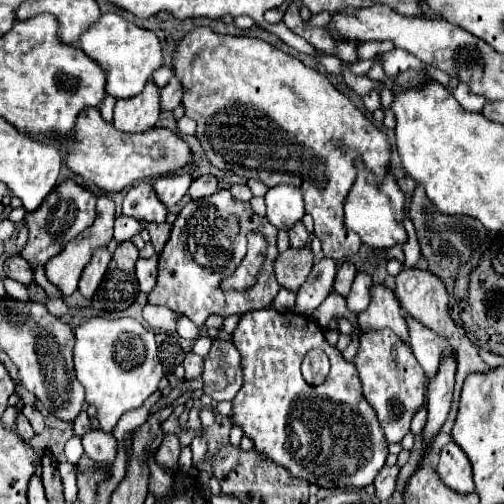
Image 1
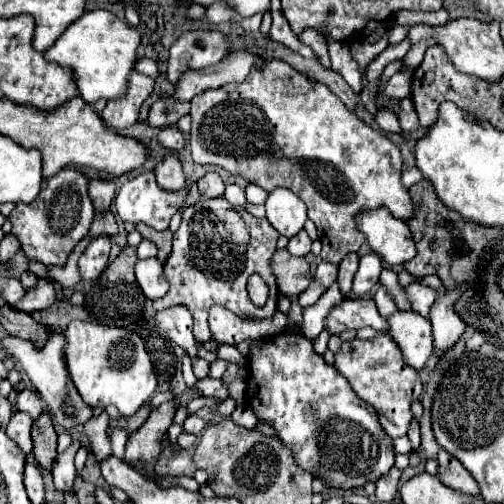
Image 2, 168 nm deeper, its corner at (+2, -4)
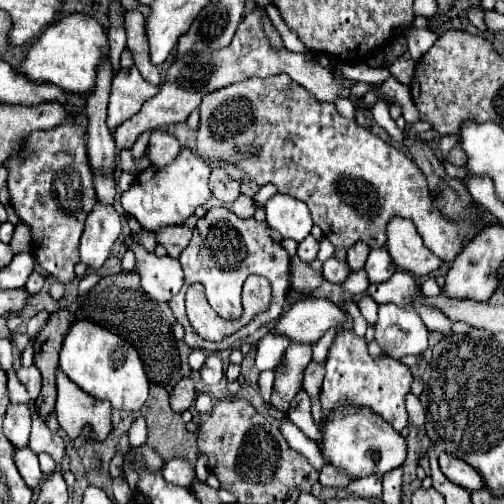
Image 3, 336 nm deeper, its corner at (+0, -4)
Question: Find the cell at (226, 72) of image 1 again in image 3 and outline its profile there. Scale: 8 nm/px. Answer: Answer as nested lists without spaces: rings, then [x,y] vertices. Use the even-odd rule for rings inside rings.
[[[286,74],[270,78],[250,78],[226,86],[222,90],[216,90],[212,94],[206,94],[206,98],[200,104],[200,128],[198,128],[196,148],[198,156],[206,160],[220,158],[232,162],[236,168],[244,170],[260,186],[274,184],[278,192],[302,200],[310,208],[314,224],[322,228],[324,236],[334,246],[350,248],[350,244],[362,240],[370,248],[380,248],[386,244],[388,222],[394,216],[400,216],[400,218],[410,218],[416,224],[424,244],[436,256],[440,256],[446,262],[452,262],[456,254],[462,250],[464,238],[472,228],[470,222],[464,224],[456,224],[454,220],[450,222],[450,218],[446,218],[438,210],[438,206],[434,206],[426,184],[426,176],[412,158],[408,158],[404,152],[396,150],[394,146],[388,146],[366,128],[360,128],[354,120],[340,116],[334,104],[314,102],[314,98],[310,98],[310,94],[302,90],[302,86],[290,82]],[[248,144],[260,148],[258,158],[238,158],[236,148],[244,148]]]

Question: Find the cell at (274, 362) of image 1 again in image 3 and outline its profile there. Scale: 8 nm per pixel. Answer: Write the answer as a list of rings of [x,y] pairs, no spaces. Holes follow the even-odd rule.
[[[338,408],[322,426],[322,454],[332,466],[348,470],[354,478],[364,478],[370,474],[382,476],[404,464],[406,440],[370,410]]]

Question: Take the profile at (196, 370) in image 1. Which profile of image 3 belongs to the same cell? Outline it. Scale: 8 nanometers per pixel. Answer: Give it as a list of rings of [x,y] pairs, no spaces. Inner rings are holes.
[[[210,354],[204,366],[200,368],[200,376],[206,384],[218,384],[224,378],[224,364],[216,354]]]

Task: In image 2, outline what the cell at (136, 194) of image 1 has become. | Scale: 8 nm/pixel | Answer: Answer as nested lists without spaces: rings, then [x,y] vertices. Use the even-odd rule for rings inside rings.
[[[144,172],[128,180],[114,198],[114,208],[124,222],[144,222],[154,230],[166,230],[172,214],[182,206],[186,188],[168,194],[156,186],[154,172]]]

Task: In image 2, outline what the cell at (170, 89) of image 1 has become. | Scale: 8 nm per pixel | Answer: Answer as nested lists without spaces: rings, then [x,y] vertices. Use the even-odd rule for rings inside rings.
[[[196,30],[182,34],[170,48],[168,58],[168,82],[178,84],[178,80],[188,70],[204,70],[218,64],[228,54],[228,40],[212,30]]]

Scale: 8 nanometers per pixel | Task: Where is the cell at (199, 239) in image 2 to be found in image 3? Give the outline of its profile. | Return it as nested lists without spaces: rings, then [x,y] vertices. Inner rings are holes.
[[[212,208],[208,212],[206,218],[200,218],[196,228],[194,228],[194,236],[192,242],[188,244],[188,248],[180,254],[180,264],[184,270],[184,286],[182,290],[170,300],[170,308],[176,316],[176,320],[184,326],[184,342],[190,348],[198,348],[198,350],[210,350],[210,352],[220,352],[230,348],[234,342],[244,340],[246,336],[250,336],[252,332],[256,332],[258,328],[274,322],[280,318],[280,314],[284,312],[284,304],[290,292],[290,258],[288,252],[282,248],[280,242],[274,242],[268,234],[268,226],[262,222],[256,222],[254,218],[250,218],[250,222],[242,222],[240,218],[236,218],[230,210],[226,208]],[[250,274],[258,274],[258,276],[266,276],[272,284],[272,302],[268,306],[268,312],[258,314],[254,320],[250,320],[246,326],[242,326],[238,332],[226,336],[222,342],[204,342],[198,338],[198,334],[194,332],[194,328],[188,322],[186,316],[186,306],[184,306],[184,296],[190,284],[200,282],[204,286],[208,304],[212,306],[212,310],[224,318],[224,320],[238,320],[244,312],[242,308],[242,284]]]

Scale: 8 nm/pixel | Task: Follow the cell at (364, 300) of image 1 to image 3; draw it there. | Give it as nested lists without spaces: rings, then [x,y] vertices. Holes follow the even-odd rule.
[[[386,248],[370,250],[370,256],[366,260],[366,272],[370,282],[386,282],[396,272],[396,266]]]

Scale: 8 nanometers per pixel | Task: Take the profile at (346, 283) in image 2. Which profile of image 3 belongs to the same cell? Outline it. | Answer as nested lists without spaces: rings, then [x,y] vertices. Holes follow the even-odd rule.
[[[356,242],[356,244],[352,244],[348,248],[348,258],[346,260],[348,260],[352,272],[356,272],[356,270],[360,270],[364,266],[364,262],[368,258],[368,252],[370,252],[370,248],[368,248],[366,242]]]

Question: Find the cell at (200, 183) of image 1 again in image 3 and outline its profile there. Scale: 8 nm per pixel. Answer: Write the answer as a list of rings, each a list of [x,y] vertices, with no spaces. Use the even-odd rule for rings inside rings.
[[[214,168],[210,174],[210,190],[214,198],[222,200],[224,204],[232,204],[240,196],[240,182],[226,174],[222,168]]]

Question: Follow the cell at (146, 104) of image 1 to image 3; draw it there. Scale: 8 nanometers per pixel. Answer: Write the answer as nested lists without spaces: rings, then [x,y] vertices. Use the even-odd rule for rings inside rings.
[[[136,66],[120,68],[120,70],[114,74],[114,78],[112,78],[112,88],[110,88],[110,102],[108,102],[108,126],[110,126],[110,130],[114,130],[114,126],[122,124],[124,120],[132,118],[134,114],[138,114],[140,108],[142,108],[142,104],[144,104],[146,100],[150,100],[152,96],[156,96],[158,90],[160,90],[158,86],[146,82],[146,80],[140,76],[140,72],[138,72]]]

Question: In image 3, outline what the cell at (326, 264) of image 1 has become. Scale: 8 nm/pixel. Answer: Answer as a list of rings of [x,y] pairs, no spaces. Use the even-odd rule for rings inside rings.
[[[334,256],[332,258],[328,258],[326,262],[324,262],[324,272],[322,272],[322,276],[328,280],[328,282],[332,282],[332,284],[342,284],[348,276],[350,276],[350,266],[348,266],[348,262],[340,262],[340,260],[336,260]]]

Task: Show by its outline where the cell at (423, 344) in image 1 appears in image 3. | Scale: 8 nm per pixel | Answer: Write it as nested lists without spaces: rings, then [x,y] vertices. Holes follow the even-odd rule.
[[[388,302],[388,304],[378,306],[378,320],[374,324],[374,340],[380,344],[384,354],[390,358],[402,358],[406,354],[418,356],[428,346],[428,328],[424,326],[416,310]]]

